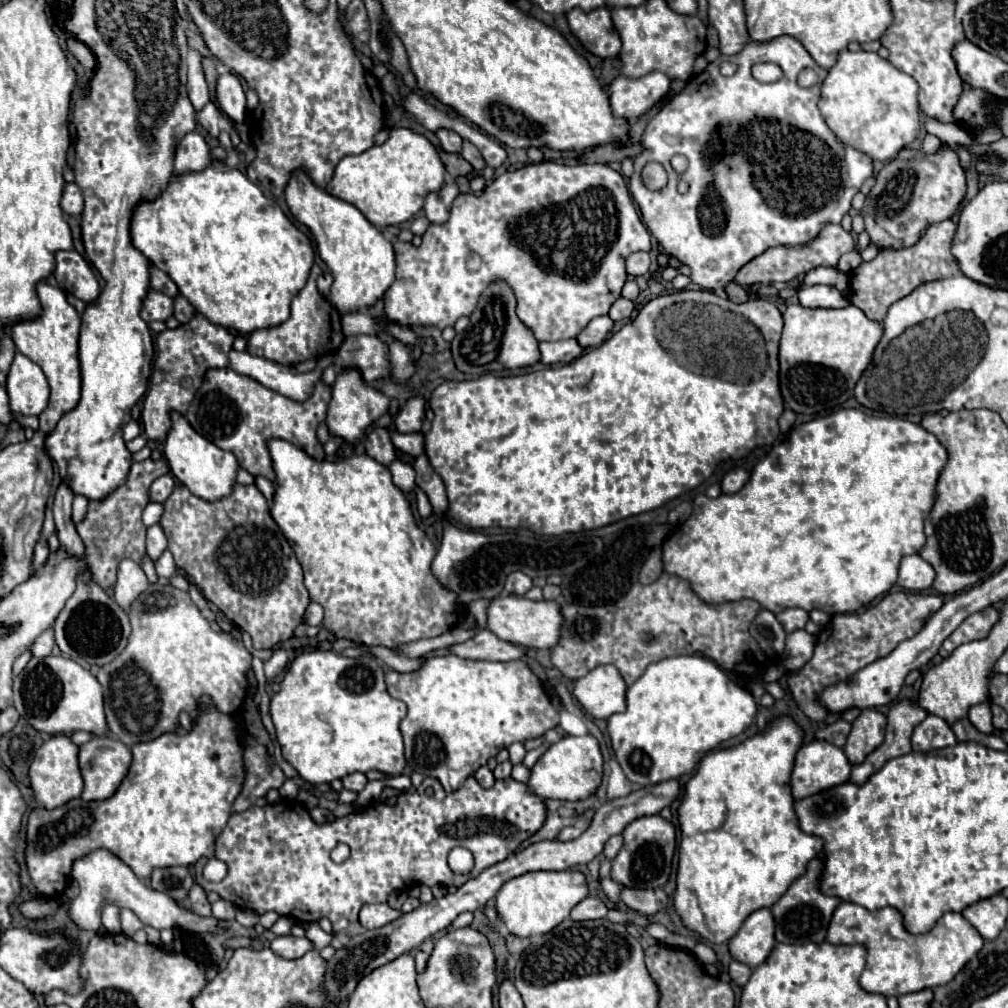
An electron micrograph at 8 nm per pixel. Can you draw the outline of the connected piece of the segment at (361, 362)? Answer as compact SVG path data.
M377 335L347 337L335 353L337 367L357 367L367 383L391 375L391 361L387 357L387 343Z

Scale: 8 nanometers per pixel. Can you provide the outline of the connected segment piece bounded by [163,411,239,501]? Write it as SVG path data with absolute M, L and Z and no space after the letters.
M171 411L169 417L171 417L171 429L167 431L163 453L171 467L171 473L179 479L179 483L189 487L193 495L205 501L217 501L229 495L237 477L237 469L239 469L235 455L229 451L221 451L215 443L195 433L195 429L191 429L189 421L179 411Z

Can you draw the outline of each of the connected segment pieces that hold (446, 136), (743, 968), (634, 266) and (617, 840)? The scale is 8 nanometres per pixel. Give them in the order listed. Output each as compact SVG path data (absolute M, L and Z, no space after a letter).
M437 129L435 135L441 141L441 149L447 151L447 153L459 154L461 149L463 149L463 139L455 131L451 131L451 129Z
M731 961L729 965L729 977L731 981L735 981L739 987L743 987L747 981L749 981L749 975L751 975L751 969L739 961Z
M637 251L637 253L631 253L627 259L625 259L625 265L627 265L627 273L639 277L639 275L645 275L649 271L649 253L645 251Z
M613 835L613 837L605 843L603 853L605 853L605 857L613 859L613 857L619 853L619 849L621 849L621 847L623 847L623 837L621 837L621 835Z

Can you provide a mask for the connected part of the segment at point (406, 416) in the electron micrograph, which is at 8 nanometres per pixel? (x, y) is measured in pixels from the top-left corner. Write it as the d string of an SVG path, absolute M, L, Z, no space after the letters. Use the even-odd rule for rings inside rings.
M415 395L407 399L407 403L403 405L403 409L395 419L395 427L399 433L417 433L421 429L425 417L425 403L427 401L423 395Z

